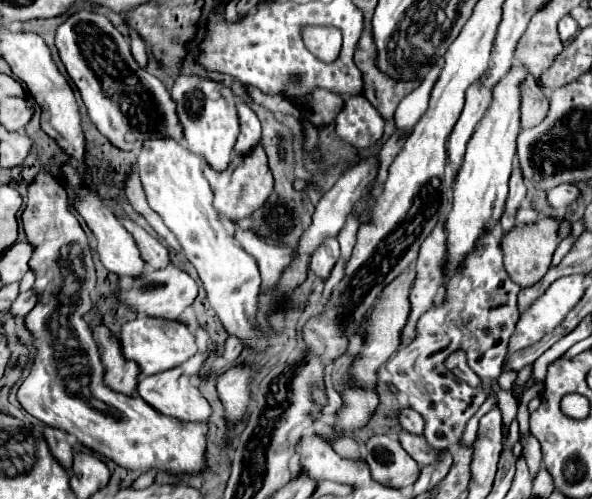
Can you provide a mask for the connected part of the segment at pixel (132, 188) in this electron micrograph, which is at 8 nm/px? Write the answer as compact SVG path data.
M133 173L133 175L129 177L129 181L125 183L125 193L127 193L129 201L133 203L133 207L135 207L135 209L137 209L137 211L139 211L139 213L149 221L149 225L157 231L157 235L161 235L169 247L173 247L173 249L181 251L181 249L179 249L177 239L173 237L173 233L163 225L161 217L159 217L159 215L157 215L157 213L147 205L145 191L143 191L143 187L141 187L141 181L139 181L139 175L137 175L137 173Z

